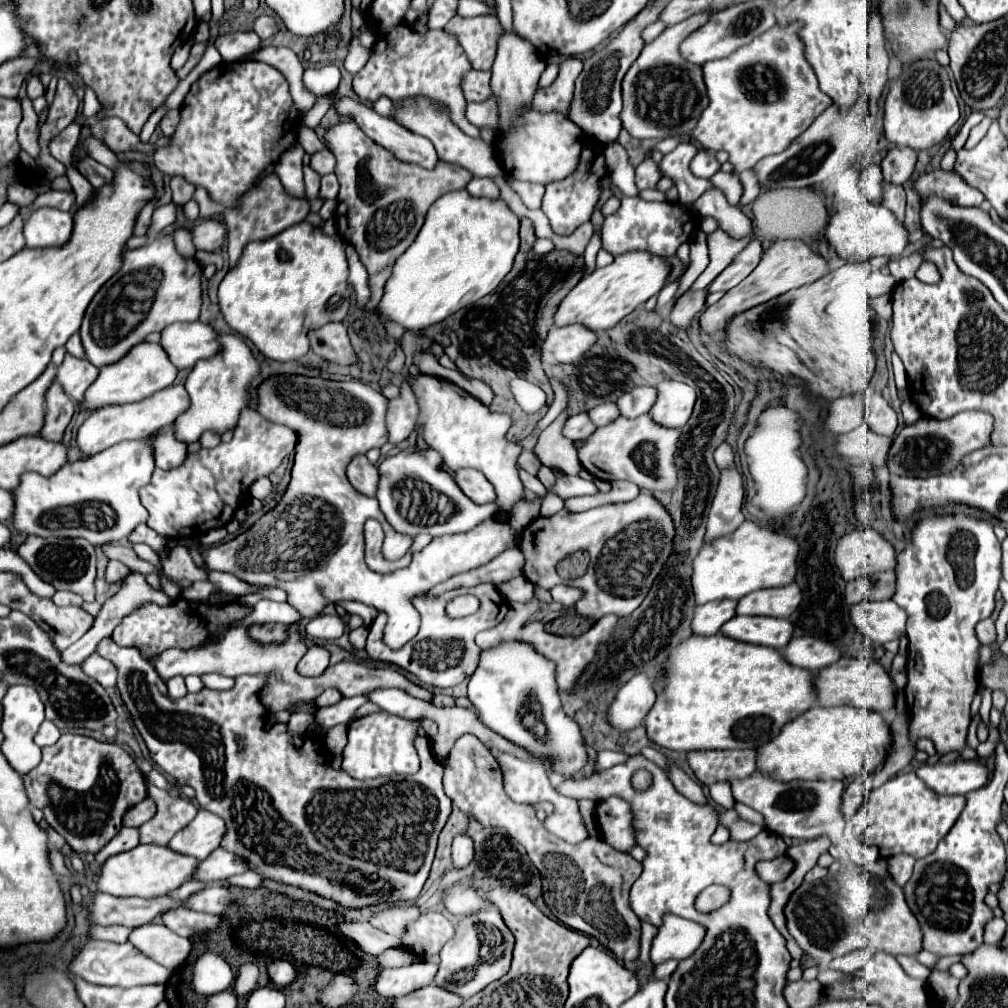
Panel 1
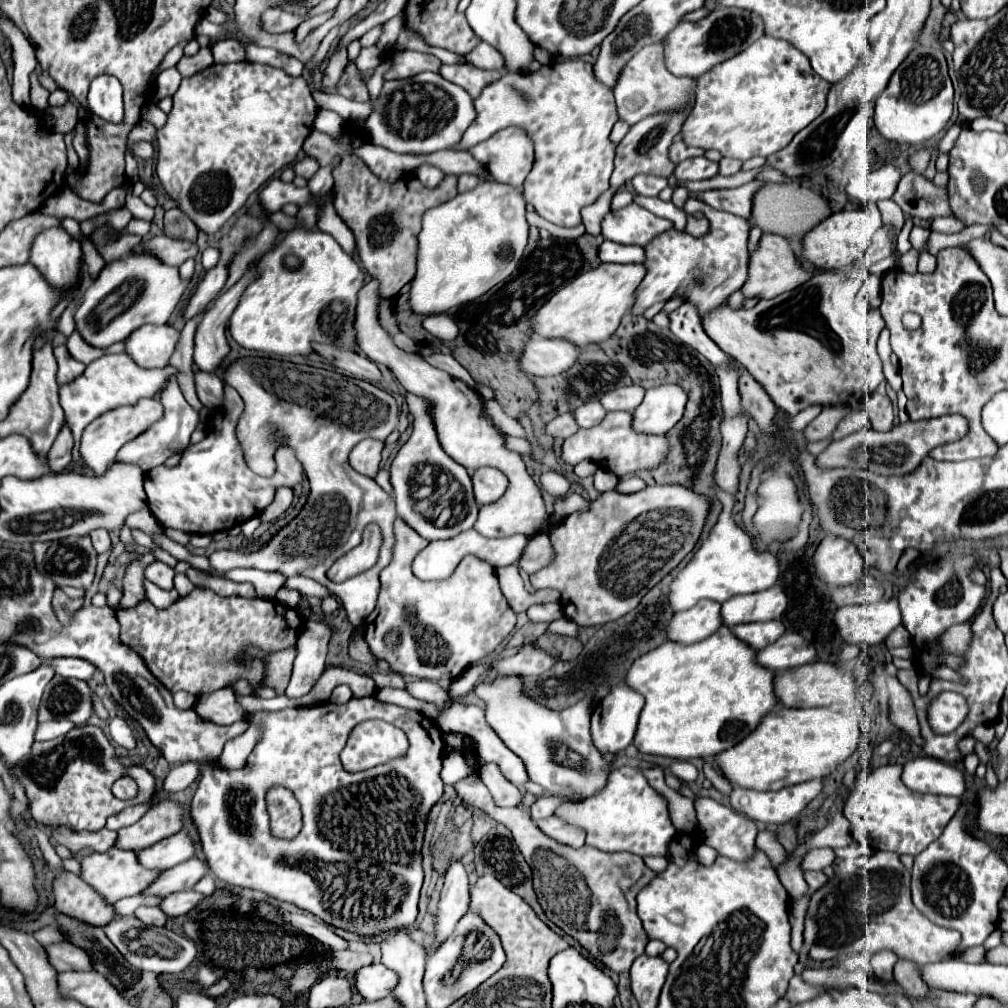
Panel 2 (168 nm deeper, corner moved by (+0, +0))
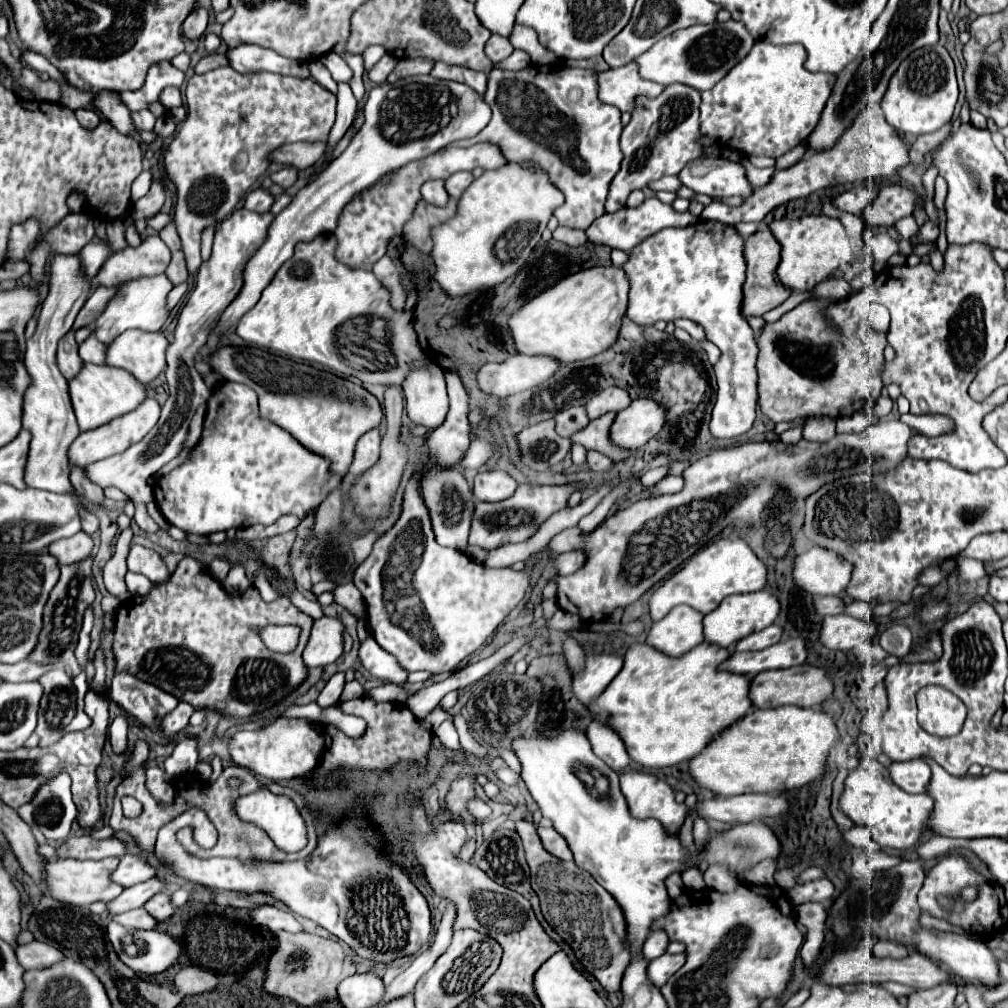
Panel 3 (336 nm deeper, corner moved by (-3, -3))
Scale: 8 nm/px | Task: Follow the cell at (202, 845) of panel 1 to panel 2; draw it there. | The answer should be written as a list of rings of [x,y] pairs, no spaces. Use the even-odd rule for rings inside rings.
[[[180,830],[178,834],[174,834],[170,838],[164,838],[164,840],[156,842],[154,846],[142,848],[136,854],[138,854],[138,862],[144,868],[166,870],[166,868],[172,868],[172,866],[192,858],[194,856],[194,844],[186,836],[186,832]]]

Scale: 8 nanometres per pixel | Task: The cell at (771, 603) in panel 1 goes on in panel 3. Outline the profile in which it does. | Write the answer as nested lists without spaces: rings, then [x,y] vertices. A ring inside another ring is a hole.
[[[763,589],[757,593],[749,593],[749,595],[733,595],[733,597],[725,597],[725,601],[709,615],[705,615],[703,625],[705,625],[705,641],[721,645],[721,647],[733,647],[739,639],[747,637],[753,631],[761,631],[763,627],[775,623],[775,619],[781,613],[781,605],[777,601],[777,597]]]

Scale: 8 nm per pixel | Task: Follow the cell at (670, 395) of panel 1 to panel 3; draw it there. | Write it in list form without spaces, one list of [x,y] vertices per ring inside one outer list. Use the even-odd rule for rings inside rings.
[[[635,399],[627,409],[617,413],[617,419],[611,427],[611,439],[625,449],[639,449],[649,439],[653,439],[663,429],[663,425],[665,425],[665,409],[661,409],[661,405],[649,399]]]

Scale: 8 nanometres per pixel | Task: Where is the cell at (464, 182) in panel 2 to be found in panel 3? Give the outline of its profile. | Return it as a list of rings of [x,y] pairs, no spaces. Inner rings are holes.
[[[459,171],[445,181],[445,189],[453,199],[459,199],[461,193],[471,185],[471,181],[473,181],[473,175],[469,171]]]

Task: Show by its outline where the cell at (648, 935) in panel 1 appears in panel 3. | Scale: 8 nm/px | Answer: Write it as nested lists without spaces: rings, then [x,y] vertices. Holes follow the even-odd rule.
[[[665,953],[653,961],[649,961],[647,965],[647,977],[653,985],[657,987],[663,987],[665,981],[685,963],[685,953],[681,955],[671,955],[671,953]]]

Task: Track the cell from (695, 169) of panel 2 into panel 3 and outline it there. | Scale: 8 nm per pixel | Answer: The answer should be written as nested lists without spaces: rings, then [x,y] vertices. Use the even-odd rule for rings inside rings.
[[[725,157],[691,161],[679,173],[679,181],[695,193],[703,193],[709,197],[749,197],[753,193],[745,179],[745,169]]]

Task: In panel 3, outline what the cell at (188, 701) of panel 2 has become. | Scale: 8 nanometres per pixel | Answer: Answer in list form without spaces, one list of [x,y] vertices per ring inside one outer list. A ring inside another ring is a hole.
[[[181,701],[171,713],[165,715],[165,719],[163,719],[165,733],[179,733],[179,731],[183,731],[189,725],[189,717],[193,715],[193,711],[195,711],[193,705]]]

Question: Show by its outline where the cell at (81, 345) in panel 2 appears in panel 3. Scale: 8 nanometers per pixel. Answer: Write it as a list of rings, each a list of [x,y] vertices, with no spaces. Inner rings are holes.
[[[93,335],[79,345],[79,357],[83,359],[83,363],[105,363],[105,351],[107,347]]]

